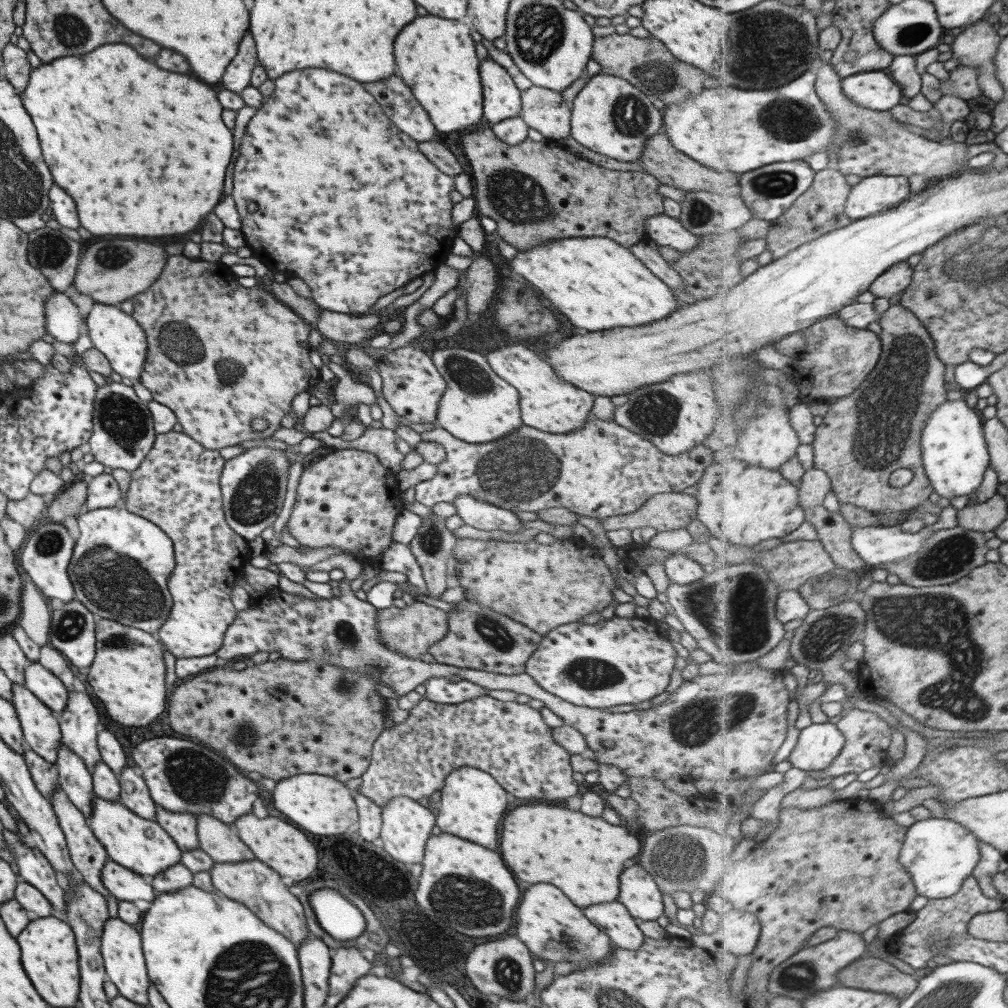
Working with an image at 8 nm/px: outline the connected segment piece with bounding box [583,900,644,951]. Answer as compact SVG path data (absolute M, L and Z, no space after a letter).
M617 900L587 906L583 908L583 916L604 932L615 947L634 951L643 942L644 936L633 921L634 918Z

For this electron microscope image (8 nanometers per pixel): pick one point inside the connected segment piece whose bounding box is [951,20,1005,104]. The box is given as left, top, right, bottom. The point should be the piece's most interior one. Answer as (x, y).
(977, 46)

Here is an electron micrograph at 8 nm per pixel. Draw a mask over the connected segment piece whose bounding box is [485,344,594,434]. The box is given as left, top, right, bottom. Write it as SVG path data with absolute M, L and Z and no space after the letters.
M504 346L493 348L487 353L486 361L489 368L507 384L517 388L519 412L522 424L536 428L541 432L563 434L581 428L589 417L593 395L563 382L545 364L545 360L525 346Z

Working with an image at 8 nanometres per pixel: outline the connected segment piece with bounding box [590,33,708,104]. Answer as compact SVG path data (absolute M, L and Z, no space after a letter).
M613 33L605 37L593 37L590 59L599 64L600 73L618 76L631 83L641 93L661 98L665 104L675 104L669 100L681 102L689 94L699 94L703 90L703 80L708 78L699 68L673 58L653 36L643 39L633 38L629 33Z

